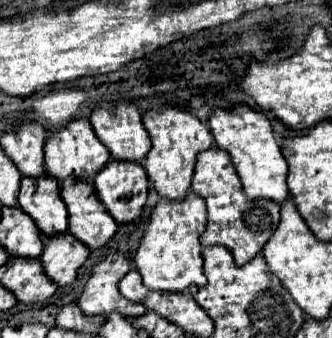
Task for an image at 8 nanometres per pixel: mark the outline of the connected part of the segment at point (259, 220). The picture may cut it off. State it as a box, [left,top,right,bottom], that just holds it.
[192,147,280,265]

